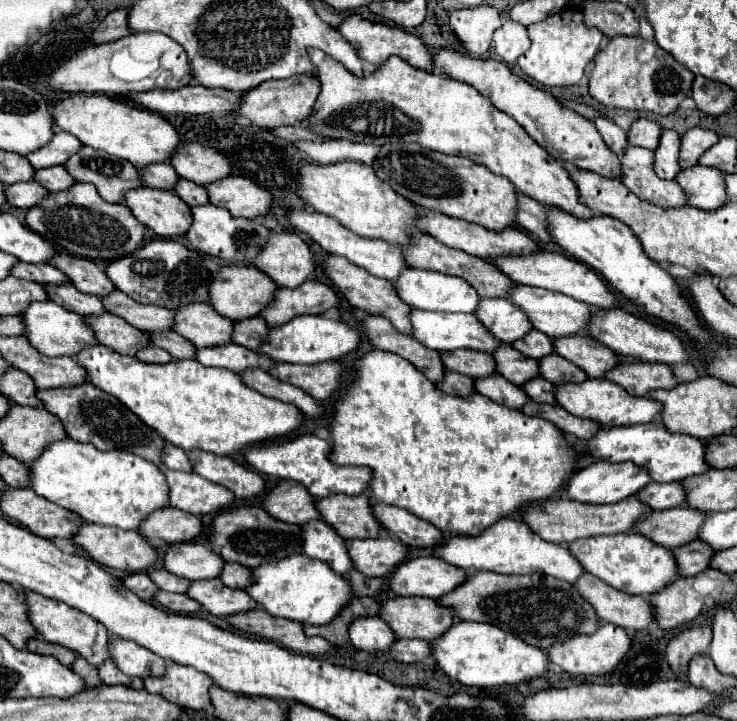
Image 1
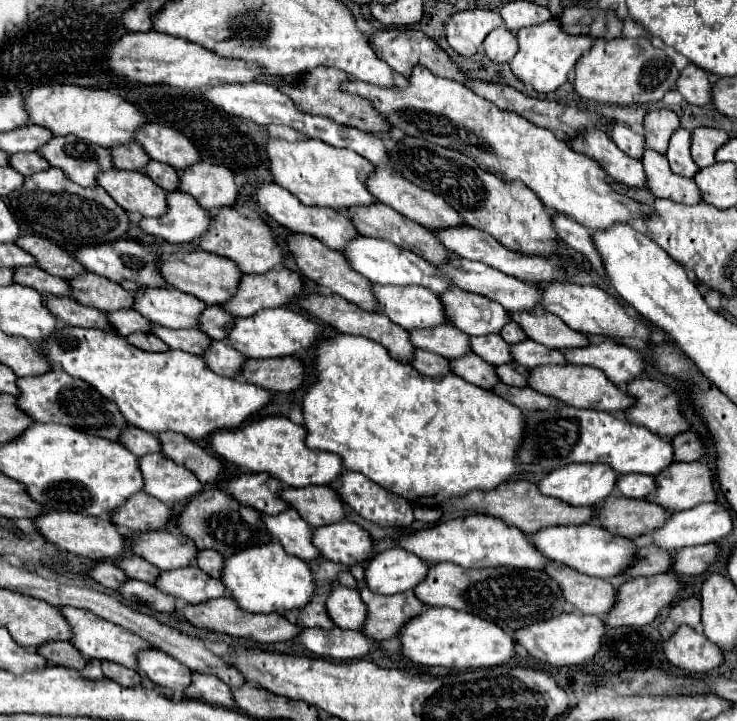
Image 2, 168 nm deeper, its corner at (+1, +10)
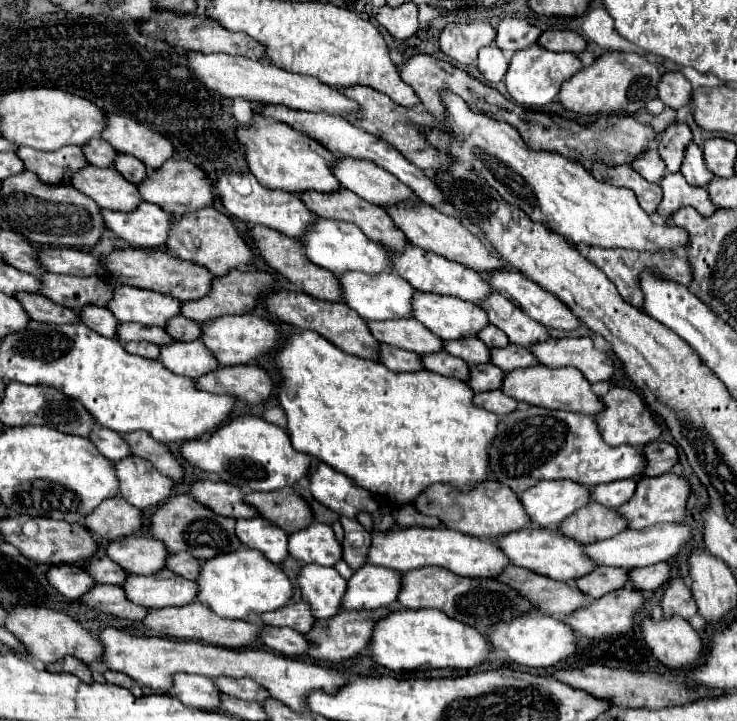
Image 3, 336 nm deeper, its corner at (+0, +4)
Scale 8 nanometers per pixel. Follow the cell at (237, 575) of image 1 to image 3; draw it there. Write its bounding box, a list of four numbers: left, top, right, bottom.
[166,553,200,581]

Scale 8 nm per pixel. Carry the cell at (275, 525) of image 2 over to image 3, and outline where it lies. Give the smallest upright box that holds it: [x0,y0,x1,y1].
[236,517,288,563]

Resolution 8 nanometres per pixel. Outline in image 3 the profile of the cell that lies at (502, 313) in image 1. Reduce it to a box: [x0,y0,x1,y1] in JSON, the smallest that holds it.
[414,293,488,339]

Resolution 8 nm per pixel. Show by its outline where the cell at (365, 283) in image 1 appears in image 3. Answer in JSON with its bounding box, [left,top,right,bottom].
[250,225,342,301]

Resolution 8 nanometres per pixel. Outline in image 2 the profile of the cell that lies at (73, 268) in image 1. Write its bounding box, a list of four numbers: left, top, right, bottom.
[17,235,87,281]

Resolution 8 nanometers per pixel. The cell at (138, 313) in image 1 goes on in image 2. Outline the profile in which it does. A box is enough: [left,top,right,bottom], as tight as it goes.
[69,273,135,313]

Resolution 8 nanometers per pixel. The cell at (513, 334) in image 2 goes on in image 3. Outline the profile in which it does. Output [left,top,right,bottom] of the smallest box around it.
[476,325,508,349]

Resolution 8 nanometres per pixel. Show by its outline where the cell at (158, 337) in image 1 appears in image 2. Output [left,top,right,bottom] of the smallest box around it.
[109,309,153,337]

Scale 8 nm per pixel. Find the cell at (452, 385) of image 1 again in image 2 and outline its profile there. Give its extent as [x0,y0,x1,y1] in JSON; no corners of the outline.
[411,349,451,377]

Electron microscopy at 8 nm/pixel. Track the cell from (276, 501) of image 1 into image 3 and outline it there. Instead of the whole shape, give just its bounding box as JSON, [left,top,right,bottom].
[188,481,258,519]

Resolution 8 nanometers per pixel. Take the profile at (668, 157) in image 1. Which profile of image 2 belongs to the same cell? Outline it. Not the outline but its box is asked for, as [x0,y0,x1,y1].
[665,127,699,177]

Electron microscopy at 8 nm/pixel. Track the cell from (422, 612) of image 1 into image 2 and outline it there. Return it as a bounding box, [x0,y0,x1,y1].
[351,565,425,641]

